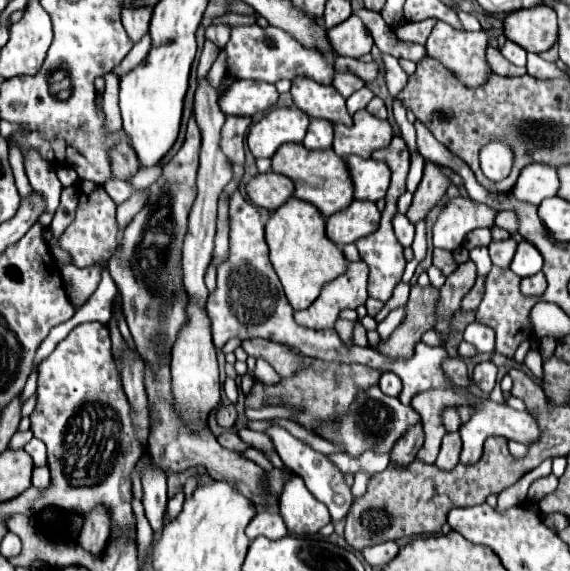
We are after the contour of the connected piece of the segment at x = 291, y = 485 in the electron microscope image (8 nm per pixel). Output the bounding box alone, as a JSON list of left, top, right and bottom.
[280,474,330,536]

